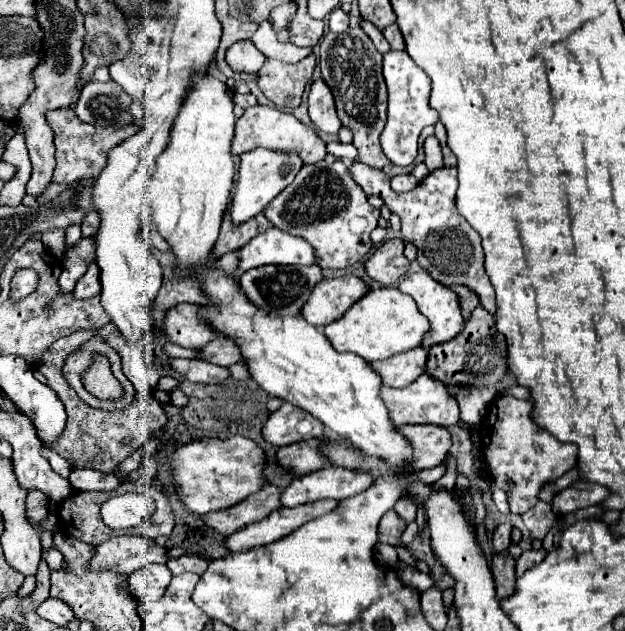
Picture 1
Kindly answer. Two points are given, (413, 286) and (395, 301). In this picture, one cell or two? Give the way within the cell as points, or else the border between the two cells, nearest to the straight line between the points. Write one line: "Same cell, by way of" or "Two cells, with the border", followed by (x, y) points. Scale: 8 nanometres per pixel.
Two cells, with the border (397, 286), (400, 292), (414, 299), (420, 314), (424, 315), (425, 319), (428, 319), (429, 330), (425, 333), (421, 346)

